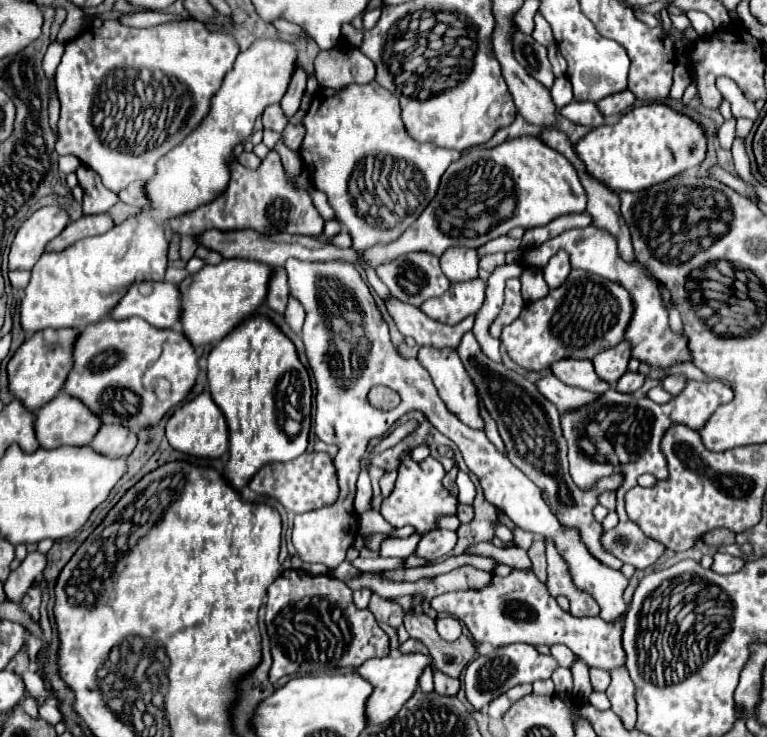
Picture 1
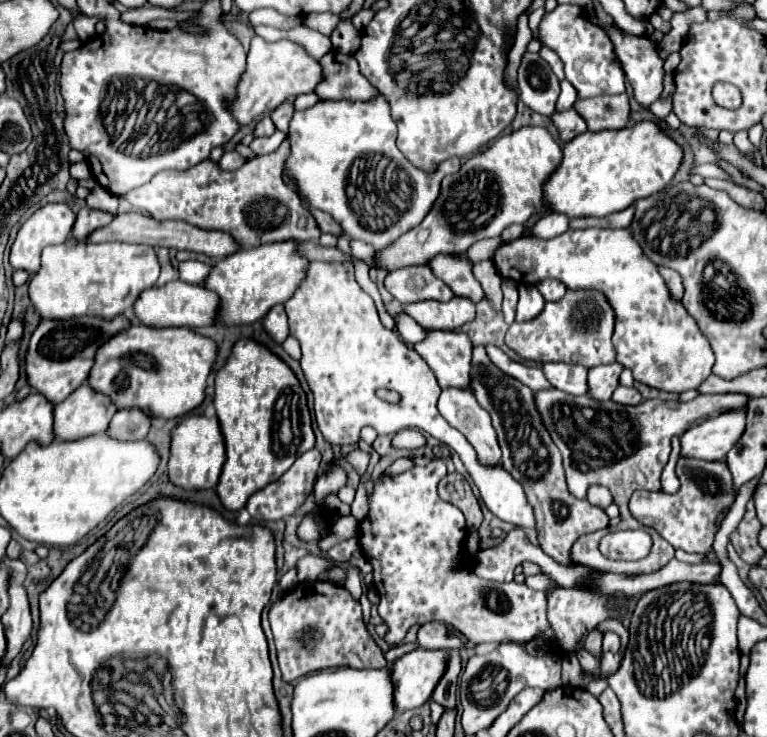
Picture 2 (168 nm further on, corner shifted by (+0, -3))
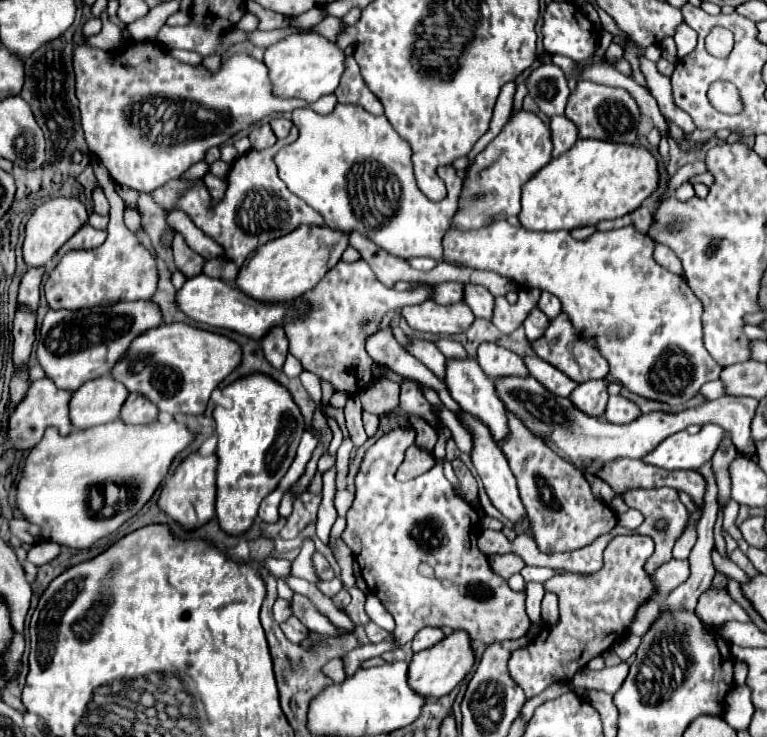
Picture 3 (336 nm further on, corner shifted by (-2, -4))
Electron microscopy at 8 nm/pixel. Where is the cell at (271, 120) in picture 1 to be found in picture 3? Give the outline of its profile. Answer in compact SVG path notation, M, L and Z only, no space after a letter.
M267 122L255 126L251 132L249 132L249 142L251 142L251 148L255 150L263 150L263 148L269 148L275 144L275 134L271 132L271 126Z

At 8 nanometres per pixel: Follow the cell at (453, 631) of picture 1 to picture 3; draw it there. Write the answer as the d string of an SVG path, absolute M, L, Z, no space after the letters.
M423 628L415 634L415 638L411 642L411 648L413 648L413 652L421 652L425 648L435 646L441 640L443 640L443 632L439 628Z

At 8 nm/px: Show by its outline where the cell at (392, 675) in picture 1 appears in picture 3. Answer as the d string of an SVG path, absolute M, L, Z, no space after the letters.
M455 630L453 634L445 636L443 642L413 654L413 660L409 664L409 686L419 694L425 694L425 698L441 698L449 694L471 672L473 664L475 654L471 648L469 634L463 630Z

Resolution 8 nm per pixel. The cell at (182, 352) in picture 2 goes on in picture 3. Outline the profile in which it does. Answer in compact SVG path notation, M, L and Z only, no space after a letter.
M185 322L161 324L131 342L131 350L113 366L111 374L129 392L147 396L161 412L203 414L211 392L241 364L241 346L217 332Z

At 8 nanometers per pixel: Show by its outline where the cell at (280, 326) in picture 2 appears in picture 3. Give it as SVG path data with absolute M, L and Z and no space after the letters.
M273 328L267 338L261 340L261 346L263 346L263 354L267 358L267 362L281 370L283 368L283 362L285 362L285 356L287 356L287 336L281 328Z

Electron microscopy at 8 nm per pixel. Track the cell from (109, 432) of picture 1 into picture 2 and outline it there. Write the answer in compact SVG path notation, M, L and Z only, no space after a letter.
M121 409L115 413L107 427L109 437L117 437L117 441L141 441L147 437L151 427L151 417L139 409Z

